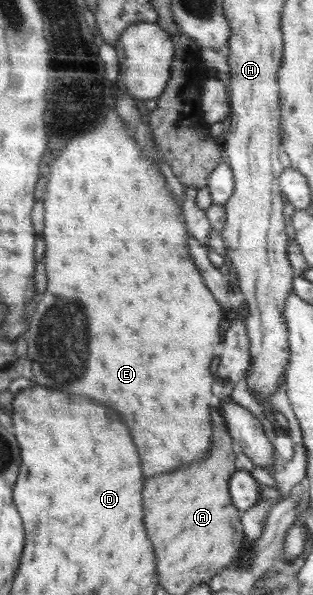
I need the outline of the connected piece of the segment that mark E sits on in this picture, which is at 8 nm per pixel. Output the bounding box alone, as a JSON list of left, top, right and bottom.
[27,111,224,476]

